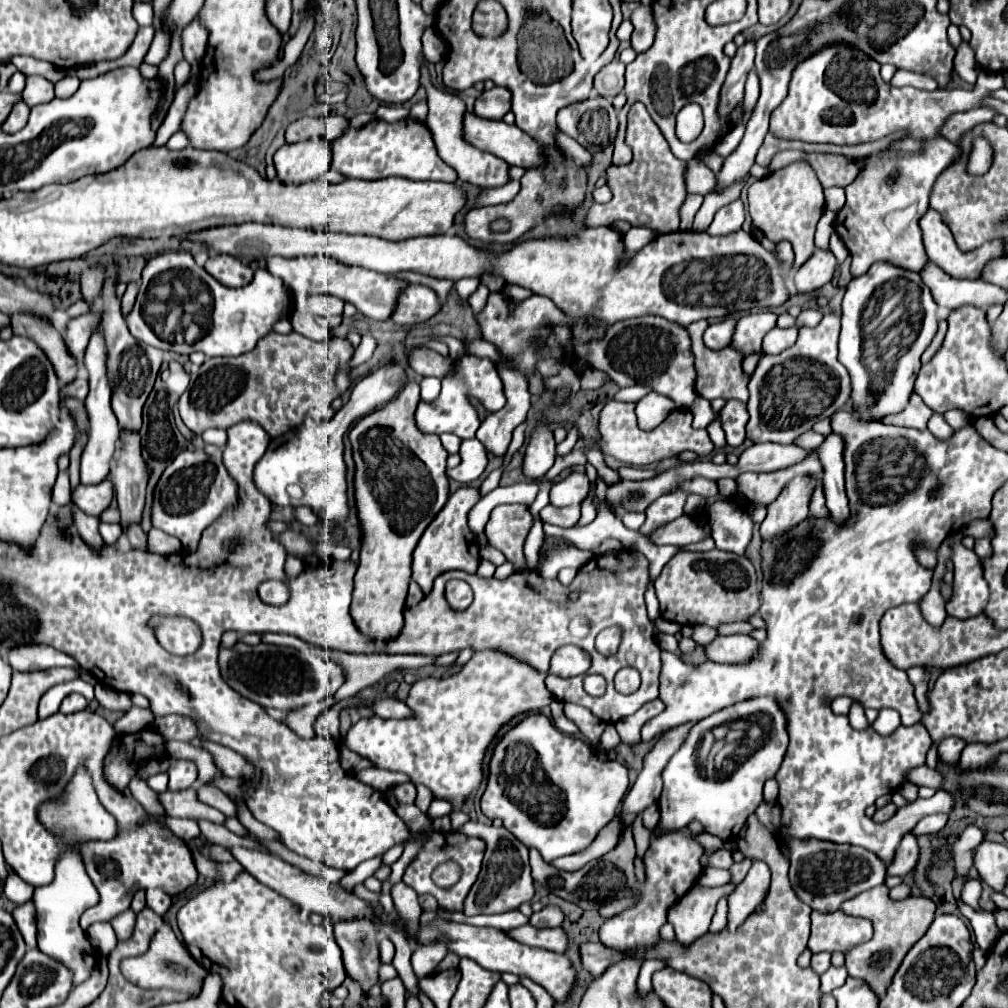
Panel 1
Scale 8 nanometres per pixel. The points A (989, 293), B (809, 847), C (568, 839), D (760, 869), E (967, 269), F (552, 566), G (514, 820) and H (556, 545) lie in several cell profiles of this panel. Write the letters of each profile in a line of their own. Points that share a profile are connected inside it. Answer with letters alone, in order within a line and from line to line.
A
B
C G
D
E
F H

